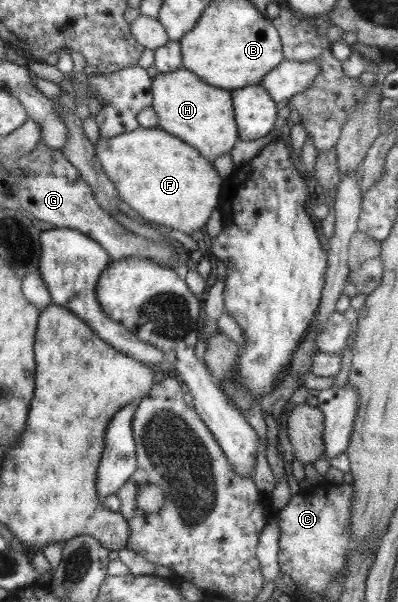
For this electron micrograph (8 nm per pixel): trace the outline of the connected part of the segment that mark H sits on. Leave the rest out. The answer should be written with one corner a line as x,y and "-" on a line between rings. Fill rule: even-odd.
181,67
170,73
157,74
152,82
152,99
151,108
158,120
157,128
191,144
208,163
230,153
239,138
238,128
234,127
230,90
212,87
187,69

